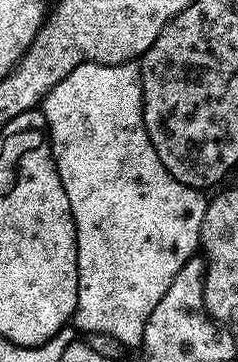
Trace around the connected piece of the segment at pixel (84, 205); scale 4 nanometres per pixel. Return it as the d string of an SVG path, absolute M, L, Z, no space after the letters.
M137 63L78 64L47 94L40 110L46 116L54 168L62 179L64 194L68 194L76 226L78 301L73 327L82 334L108 334L127 346L141 345L144 326L156 310L156 302L164 298L172 278L199 251L207 197L202 197L205 195L199 189L172 178L160 162L160 154L156 154L144 126L142 74Z

